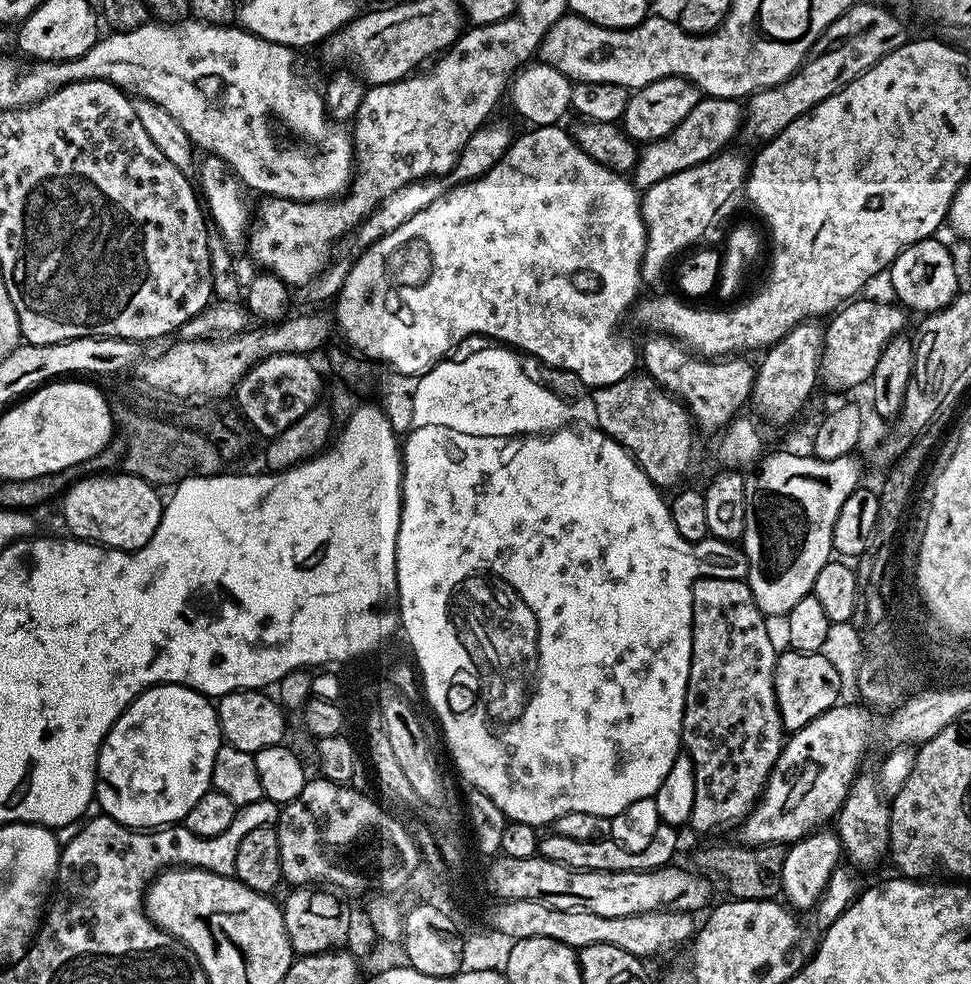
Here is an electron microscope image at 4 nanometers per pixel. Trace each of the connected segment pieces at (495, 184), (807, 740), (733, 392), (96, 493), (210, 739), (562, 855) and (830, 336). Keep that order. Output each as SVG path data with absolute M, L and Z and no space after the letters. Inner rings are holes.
M545 124L543 126L533 127L532 132L524 132L513 139L512 145L506 150L506 154L501 160L496 163L491 170L485 176L479 176L477 180L471 180L468 184L457 184L449 187L448 191L444 193L442 198L438 198L438 202L430 202L430 206L426 206L426 210L418 210L418 214L414 214L414 218L410 218L410 222L402 222L402 226L398 226L398 230L394 230L390 234L386 234L378 242L374 242L369 248L363 249L359 254L360 257L351 263L348 269L348 276L344 280L344 284L340 287L340 295L335 301L336 312L334 311L334 324L340 332L357 348L355 351L359 353L361 357L372 360L385 360L388 363L387 367L393 372L401 372L407 376L419 377L421 374L428 371L429 368L433 368L439 360L445 359L449 355L448 352L451 348L456 348L463 342L467 336L489 336L489 341L499 342L504 346L511 346L513 349L519 350L521 353L529 352L536 360L541 360L544 364L549 364L550 367L556 368L552 370L559 370L564 374L571 374L577 376L584 384L589 384L589 389L595 390L598 388L605 388L610 386L614 382L622 382L622 378L633 375L635 366L638 364L638 348L631 344L628 340L623 340L616 331L620 328L620 323L624 320L624 315L629 315L630 309L637 303L638 297L641 295L640 284L642 285L642 275L640 267L644 261L644 251L646 250L648 231L644 225L644 219L640 213L640 199L641 193L634 187L631 179L625 178L621 173L611 172L606 166L602 166L598 162L594 162L594 158L590 158L590 154L586 154L576 144L575 139L571 135L568 136L563 132L563 127L554 124Z
M837 702L830 710L818 714L814 722L802 726L802 730L791 733L785 739L784 748L772 772L764 784L764 790L760 793L751 812L744 817L739 825L739 839L749 846L757 844L782 844L789 846L797 840L803 839L817 831L821 826L833 819L839 812L850 786L857 776L861 775L860 763L864 760L864 751L868 743L876 736L876 720L867 707L856 704L844 704Z
M652 334L649 337L644 348L642 344L643 371L681 400L701 429L723 430L741 415L740 407L746 402L748 404L753 395L757 365L748 361L751 359L740 354L727 358L705 358L681 344L675 336Z
M125 474L125 476L84 476L72 481L67 492L63 493L64 524L71 535L78 540L87 540L90 544L102 544L105 548L120 548L123 552L137 552L155 534L164 513L164 504L155 487L142 478Z
M157 684L141 692L135 700L129 704L125 712L120 713L120 717L114 722L114 726L109 730L108 737L100 746L100 757L96 763L96 795L95 803L100 804L99 811L105 816L114 818L124 828L138 828L141 830L151 830L165 826L176 826L183 821L184 816L212 788L212 771L214 770L214 754L218 754L222 743L222 733L220 731L220 720L216 717L216 704L209 697L200 692L188 688L184 684Z
M661 823L654 838L644 850L626 849L611 838L604 840L579 840L576 836L567 836L564 832L556 832L553 836L541 835L539 855L550 862L558 862L574 870L606 870L607 872L649 872L651 868L663 868L673 860L672 856L678 848L679 831L669 824Z
M856 298L843 305L826 324L822 376L824 380L826 378L840 388L867 385L875 372L883 348L891 342L893 336L905 331L906 312L899 303L879 304L876 300L864 299Z

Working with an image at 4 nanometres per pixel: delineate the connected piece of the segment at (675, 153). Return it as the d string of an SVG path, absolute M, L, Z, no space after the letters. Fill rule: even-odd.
M704 96L686 118L670 134L666 134L657 140L647 141L639 149L634 169L634 184L637 189L643 190L654 186L654 182L662 182L662 178L670 178L670 174L678 174L678 170L690 170L690 166L698 166L702 162L711 160L714 156L719 156L721 152L729 147L728 144L736 136L736 131L741 131L746 120L746 108L739 99L718 98L717 96Z

